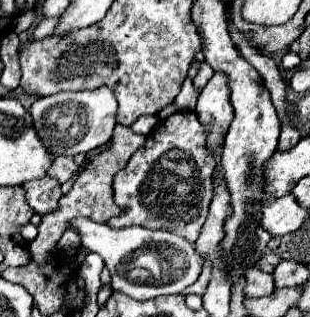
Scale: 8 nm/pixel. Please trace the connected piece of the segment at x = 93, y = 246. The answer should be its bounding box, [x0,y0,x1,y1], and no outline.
[69,218,201,300]

